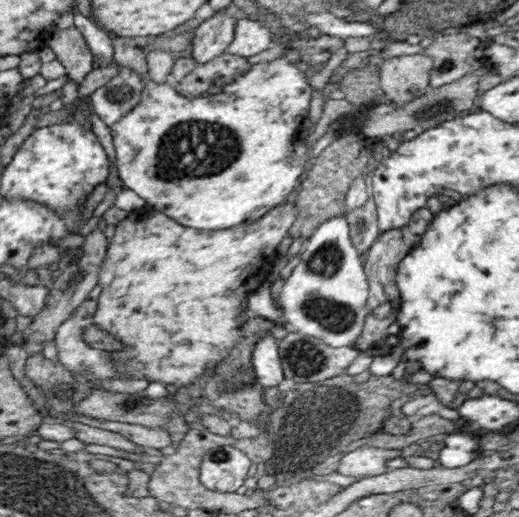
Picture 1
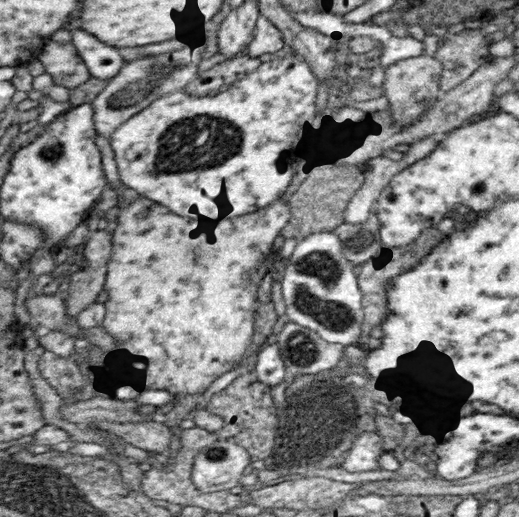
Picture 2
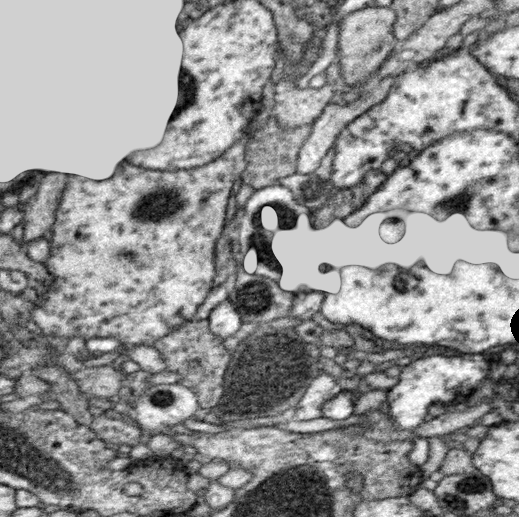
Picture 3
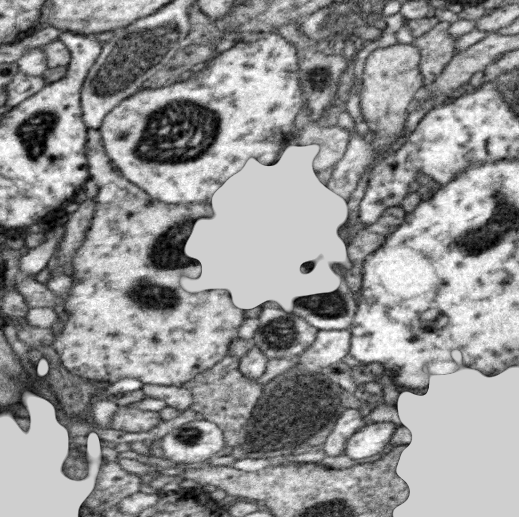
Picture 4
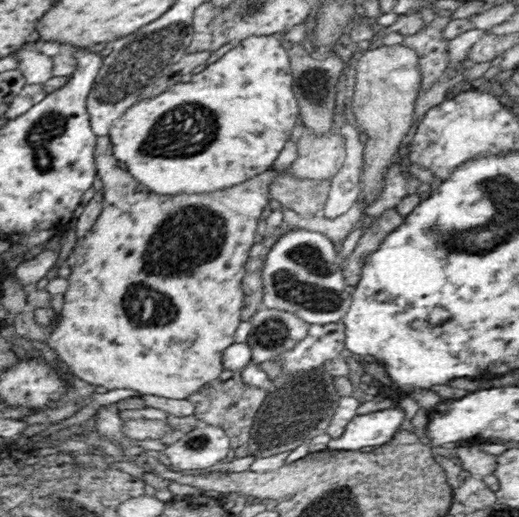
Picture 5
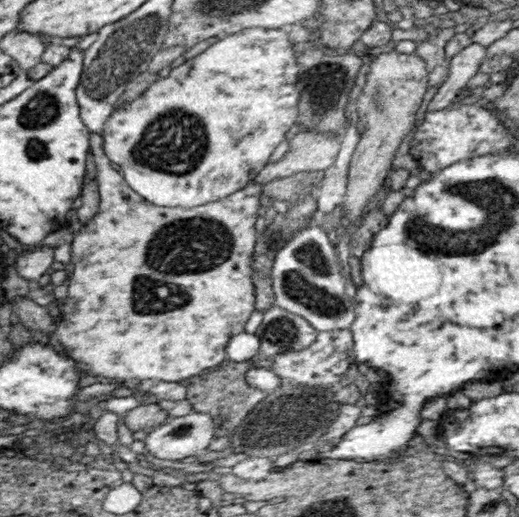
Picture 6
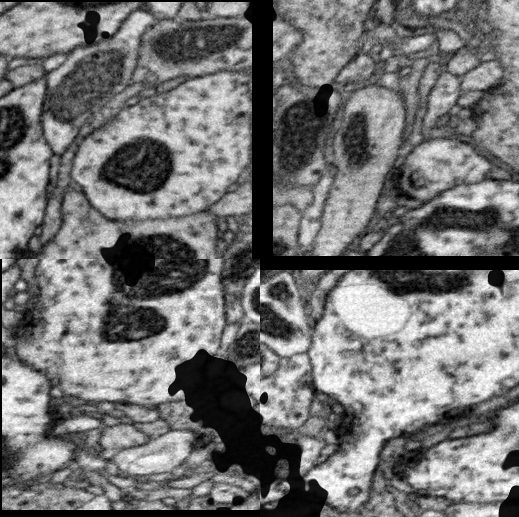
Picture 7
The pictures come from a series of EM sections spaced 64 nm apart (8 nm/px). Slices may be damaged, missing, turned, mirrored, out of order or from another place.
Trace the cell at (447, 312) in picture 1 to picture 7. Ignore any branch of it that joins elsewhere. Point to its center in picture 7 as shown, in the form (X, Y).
(471, 307)

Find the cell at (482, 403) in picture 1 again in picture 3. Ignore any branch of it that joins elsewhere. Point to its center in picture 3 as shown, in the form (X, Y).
(444, 380)

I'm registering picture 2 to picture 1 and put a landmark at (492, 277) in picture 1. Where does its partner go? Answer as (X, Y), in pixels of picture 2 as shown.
(497, 301)

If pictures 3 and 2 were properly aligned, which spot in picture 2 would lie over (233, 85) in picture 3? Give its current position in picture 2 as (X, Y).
(278, 135)

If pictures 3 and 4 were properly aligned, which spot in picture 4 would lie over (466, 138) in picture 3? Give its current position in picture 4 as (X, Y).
(492, 174)

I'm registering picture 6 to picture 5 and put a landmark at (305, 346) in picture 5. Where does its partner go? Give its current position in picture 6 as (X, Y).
(315, 354)

